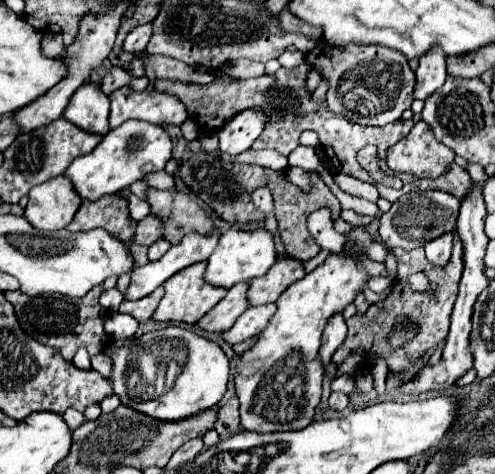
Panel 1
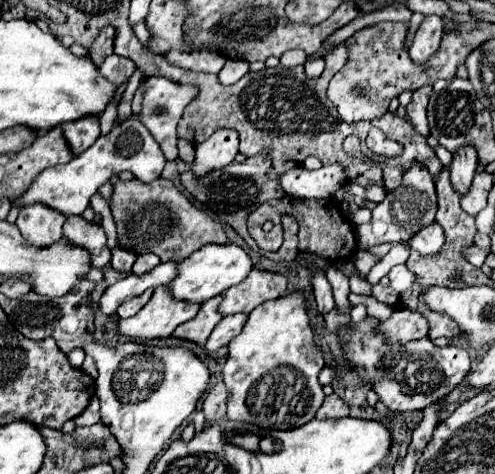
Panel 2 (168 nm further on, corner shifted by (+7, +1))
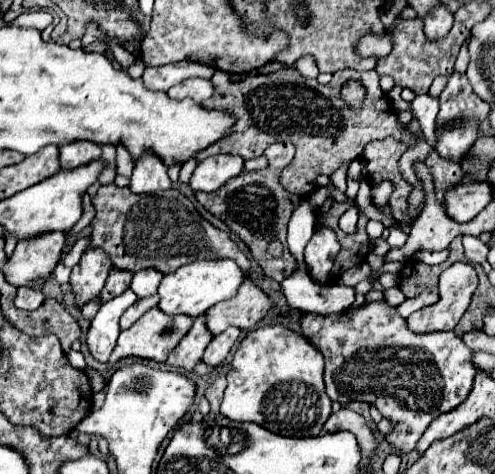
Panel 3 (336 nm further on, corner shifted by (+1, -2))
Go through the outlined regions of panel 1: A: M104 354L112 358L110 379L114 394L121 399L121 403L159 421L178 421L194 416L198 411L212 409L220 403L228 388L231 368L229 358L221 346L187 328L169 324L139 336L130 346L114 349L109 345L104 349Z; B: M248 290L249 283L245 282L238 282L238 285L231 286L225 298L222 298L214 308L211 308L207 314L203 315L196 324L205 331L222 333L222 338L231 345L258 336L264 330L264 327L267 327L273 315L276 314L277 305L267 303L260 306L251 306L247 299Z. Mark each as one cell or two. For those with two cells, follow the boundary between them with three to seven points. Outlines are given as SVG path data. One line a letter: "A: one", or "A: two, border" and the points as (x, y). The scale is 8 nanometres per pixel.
A: one
B: two, border (250, 305), (236, 320), (222, 333)

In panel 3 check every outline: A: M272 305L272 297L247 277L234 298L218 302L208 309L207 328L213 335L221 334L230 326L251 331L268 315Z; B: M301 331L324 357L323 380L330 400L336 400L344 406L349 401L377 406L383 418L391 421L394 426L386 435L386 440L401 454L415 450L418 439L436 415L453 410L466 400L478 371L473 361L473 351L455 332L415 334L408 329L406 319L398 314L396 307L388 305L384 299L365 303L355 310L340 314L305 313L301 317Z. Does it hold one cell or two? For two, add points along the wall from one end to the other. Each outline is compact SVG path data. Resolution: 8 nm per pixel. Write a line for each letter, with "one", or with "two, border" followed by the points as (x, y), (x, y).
A: one
B: one

